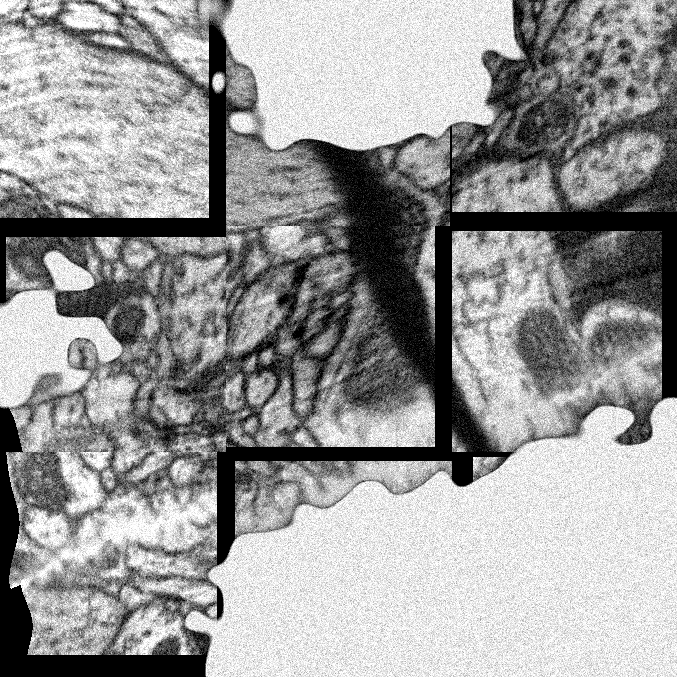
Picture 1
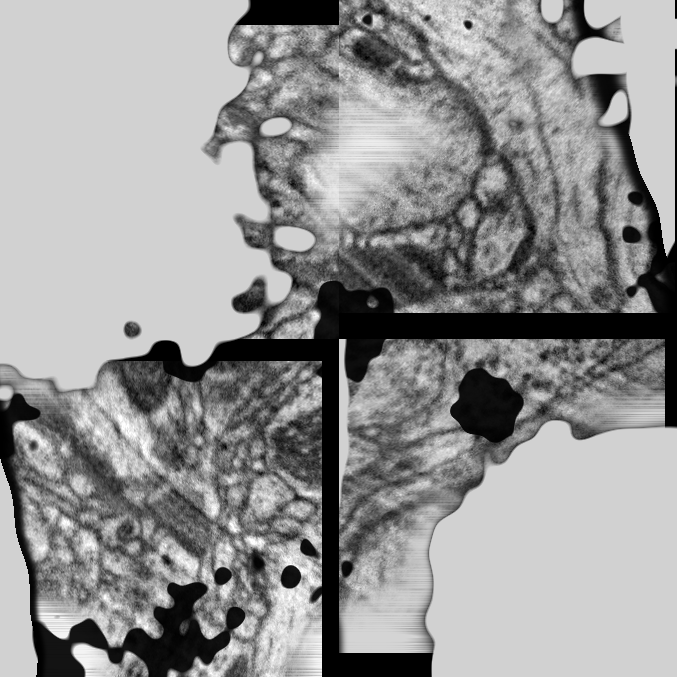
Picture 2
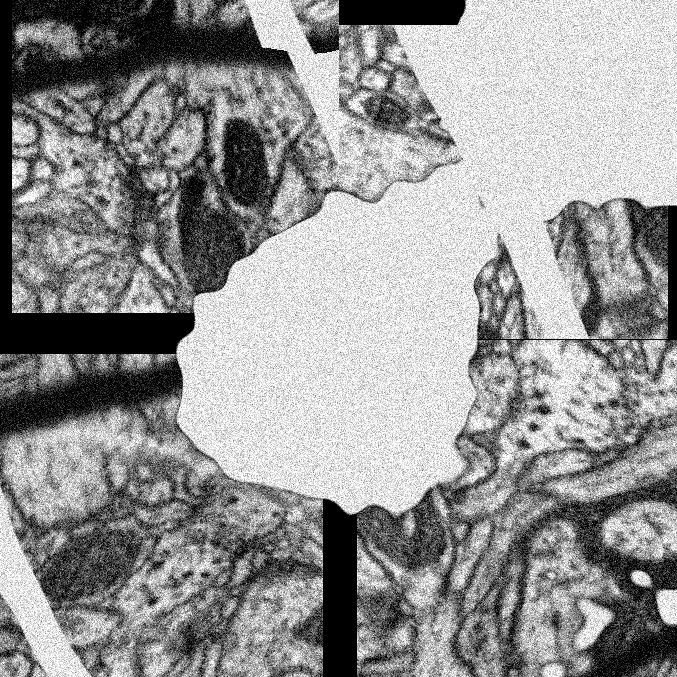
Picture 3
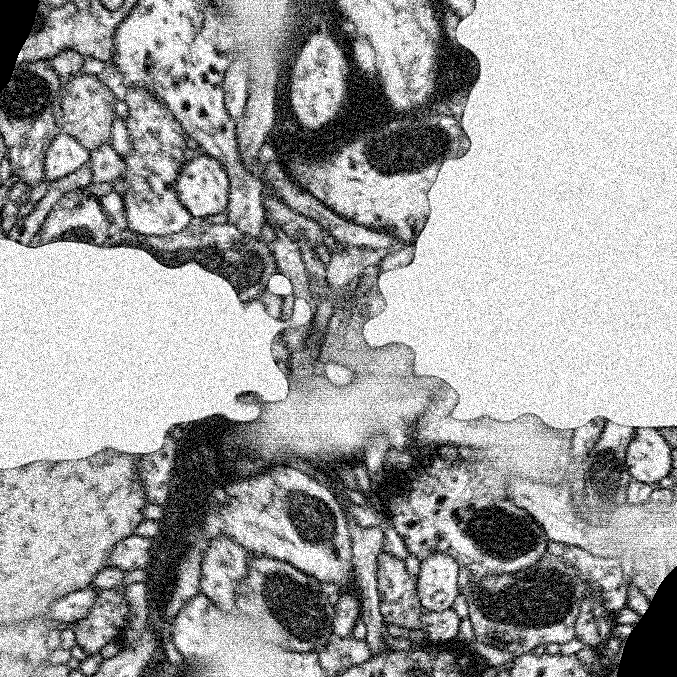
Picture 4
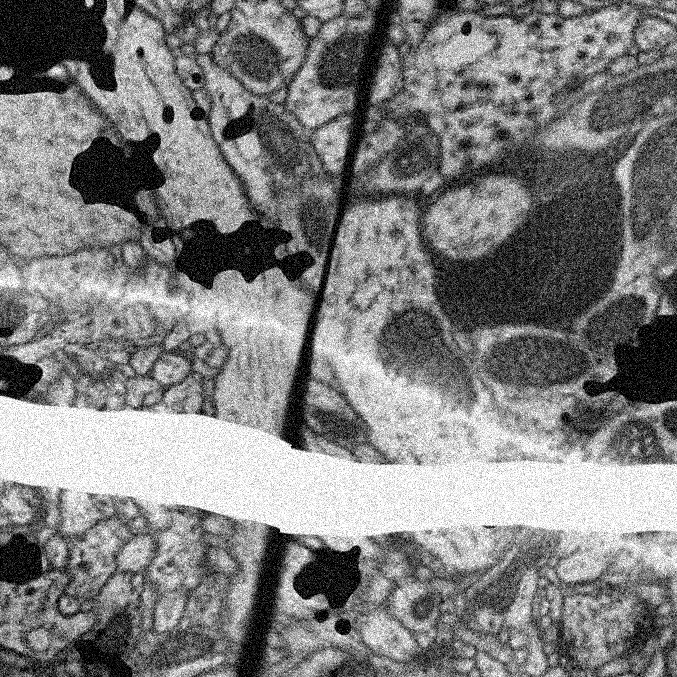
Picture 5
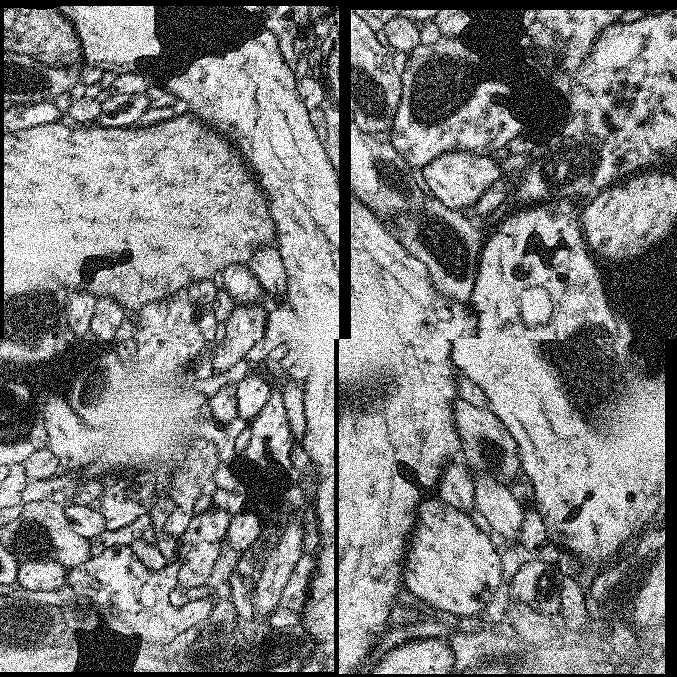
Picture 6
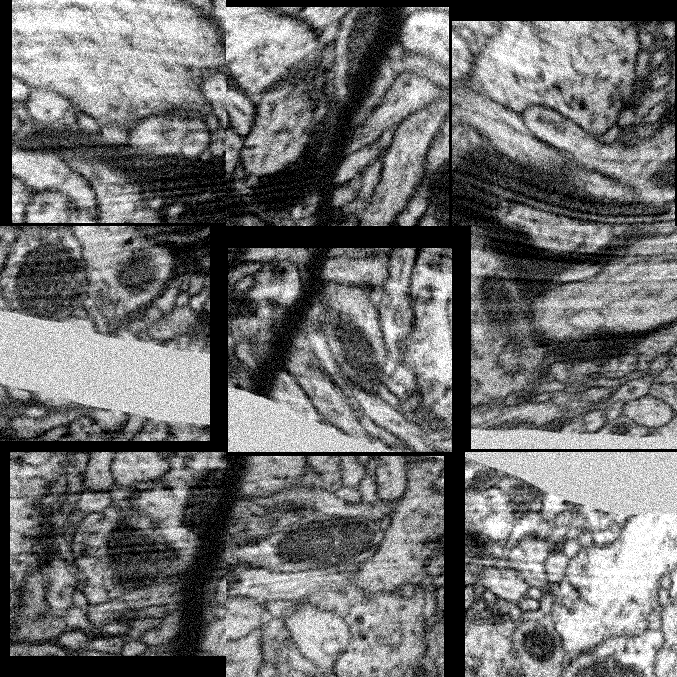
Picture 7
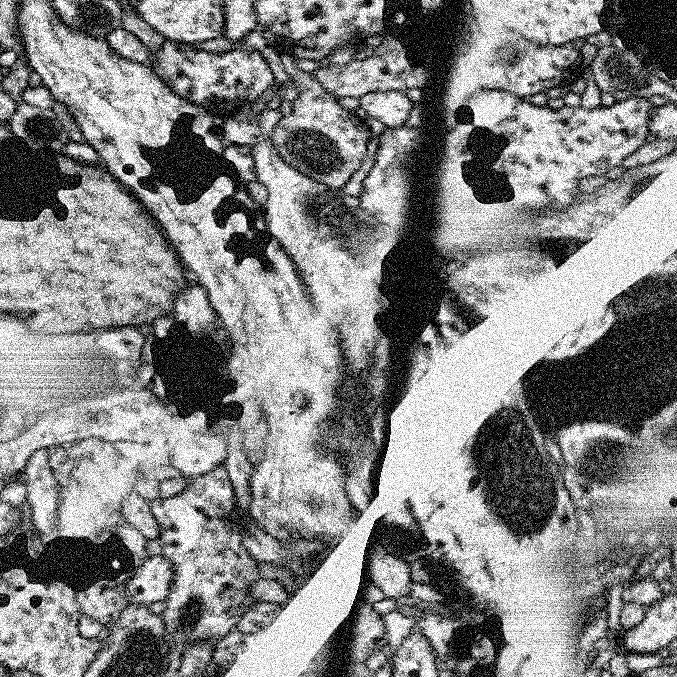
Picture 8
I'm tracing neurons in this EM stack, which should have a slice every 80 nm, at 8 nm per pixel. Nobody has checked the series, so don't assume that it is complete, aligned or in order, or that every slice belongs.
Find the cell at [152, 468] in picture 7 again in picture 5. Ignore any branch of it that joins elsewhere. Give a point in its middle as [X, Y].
[136, 557]

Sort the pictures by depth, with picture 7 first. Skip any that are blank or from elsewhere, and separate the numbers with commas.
7, 4, 3, 2, 8, 5, 6, 1

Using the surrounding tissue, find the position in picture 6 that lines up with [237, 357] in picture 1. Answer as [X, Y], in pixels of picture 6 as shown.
[220, 379]

